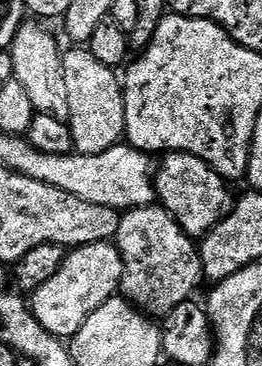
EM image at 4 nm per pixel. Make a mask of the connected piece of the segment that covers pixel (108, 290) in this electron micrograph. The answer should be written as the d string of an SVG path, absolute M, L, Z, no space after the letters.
M99 241L75 246L65 256L62 267L58 267L58 275L52 276L47 283L42 283L42 287L31 294L32 314L50 335L71 339L91 313L98 311L102 303L117 296L123 274L124 264L115 244Z

